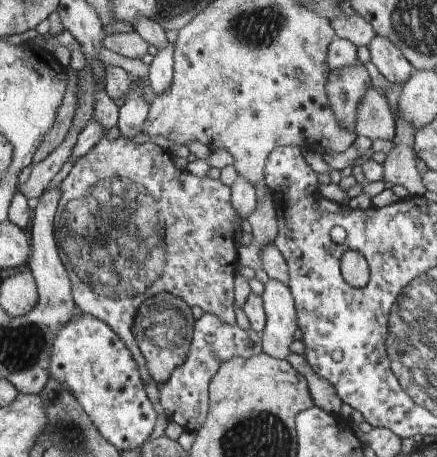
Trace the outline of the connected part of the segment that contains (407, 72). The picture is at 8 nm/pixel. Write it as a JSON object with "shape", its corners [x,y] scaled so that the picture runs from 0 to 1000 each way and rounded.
{"shape":[[[860,77],[842,98],[849,136],[892,182],[924,182],[947,153],[931,123],[883,81]]]}

